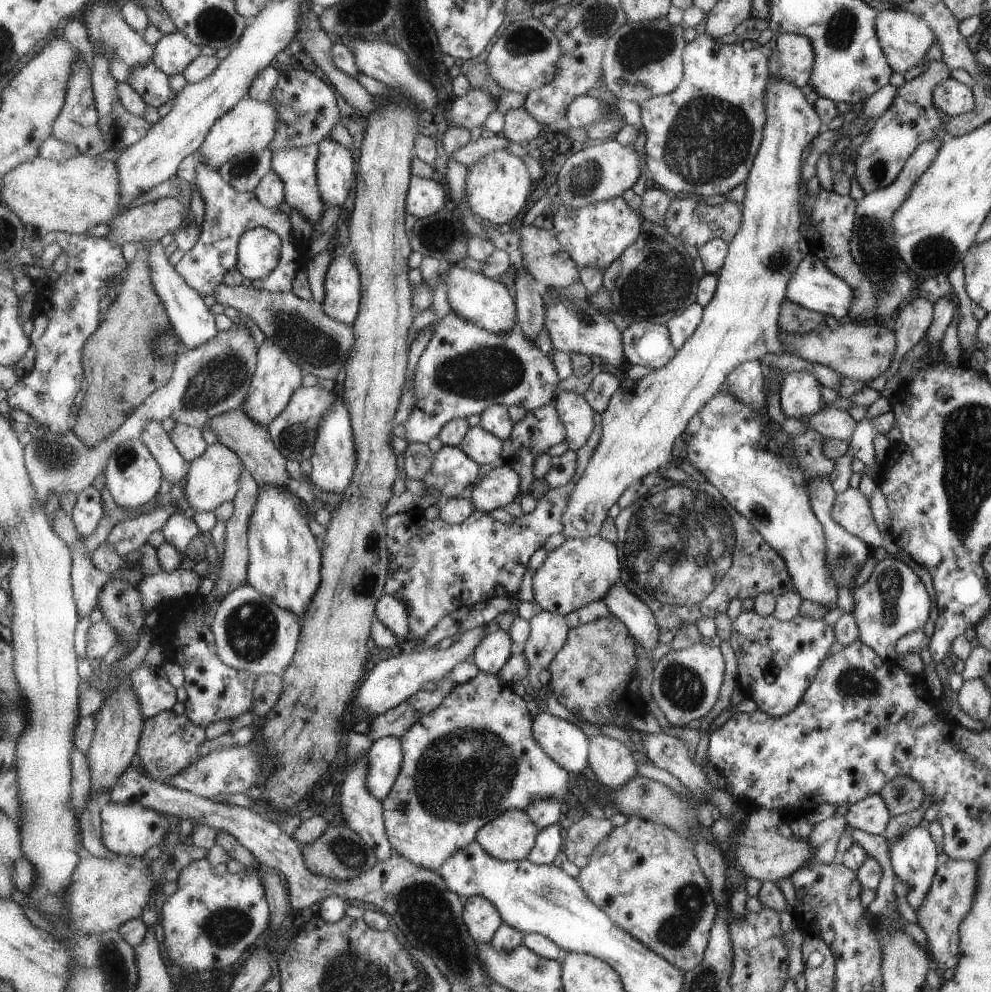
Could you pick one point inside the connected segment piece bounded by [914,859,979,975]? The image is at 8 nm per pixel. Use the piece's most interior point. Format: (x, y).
(953, 887)

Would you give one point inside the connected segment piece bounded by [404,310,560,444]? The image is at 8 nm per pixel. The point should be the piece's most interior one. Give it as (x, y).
(464, 369)

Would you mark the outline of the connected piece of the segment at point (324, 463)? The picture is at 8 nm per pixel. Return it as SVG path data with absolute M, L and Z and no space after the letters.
M338 400L321 421L311 462L312 470L309 476L322 492L343 494L351 484L357 464L356 436L352 425L352 415L343 400Z

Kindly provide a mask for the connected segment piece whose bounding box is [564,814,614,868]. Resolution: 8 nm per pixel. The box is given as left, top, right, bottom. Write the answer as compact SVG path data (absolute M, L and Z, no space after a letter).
M586 814L566 831L567 860L581 868L590 863L590 858L600 842L613 832L614 826L605 818L597 819Z

